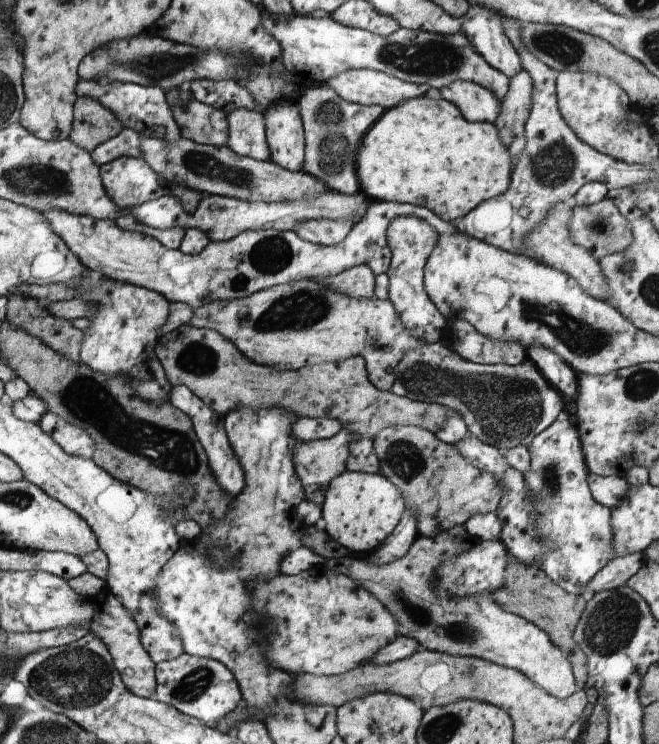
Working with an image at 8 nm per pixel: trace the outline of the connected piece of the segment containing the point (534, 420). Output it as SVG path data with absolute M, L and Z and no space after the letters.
M424 343L422 346L410 349L397 366L396 382L391 390L401 397L427 403L438 403L449 410L456 411L466 423L472 436L483 443L494 445L500 450L513 449L524 445L529 447L533 440L556 420L562 412L562 396L552 388L552 384L541 373L540 368L526 359L517 365L496 363L487 365L467 361L458 353L438 343Z

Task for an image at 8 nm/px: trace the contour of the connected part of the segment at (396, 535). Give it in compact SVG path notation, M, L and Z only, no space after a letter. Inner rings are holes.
M406 507L404 517L400 524L393 530L380 549L375 550L373 555L367 556L367 560L378 565L387 565L409 552L412 544L417 540L417 512Z

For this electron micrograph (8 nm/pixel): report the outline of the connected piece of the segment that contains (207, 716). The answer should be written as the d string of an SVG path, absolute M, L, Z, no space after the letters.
M184 652L180 657L155 665L155 677L157 685L153 698L174 706L203 723L225 717L244 700L240 683L233 671L216 659L197 657Z

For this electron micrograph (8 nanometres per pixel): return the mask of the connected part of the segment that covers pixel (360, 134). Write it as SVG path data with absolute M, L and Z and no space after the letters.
M313 85L295 100L304 122L306 138L304 171L322 179L332 191L345 195L360 192L356 161L365 134L382 116L384 107L361 105L343 99L335 90Z

